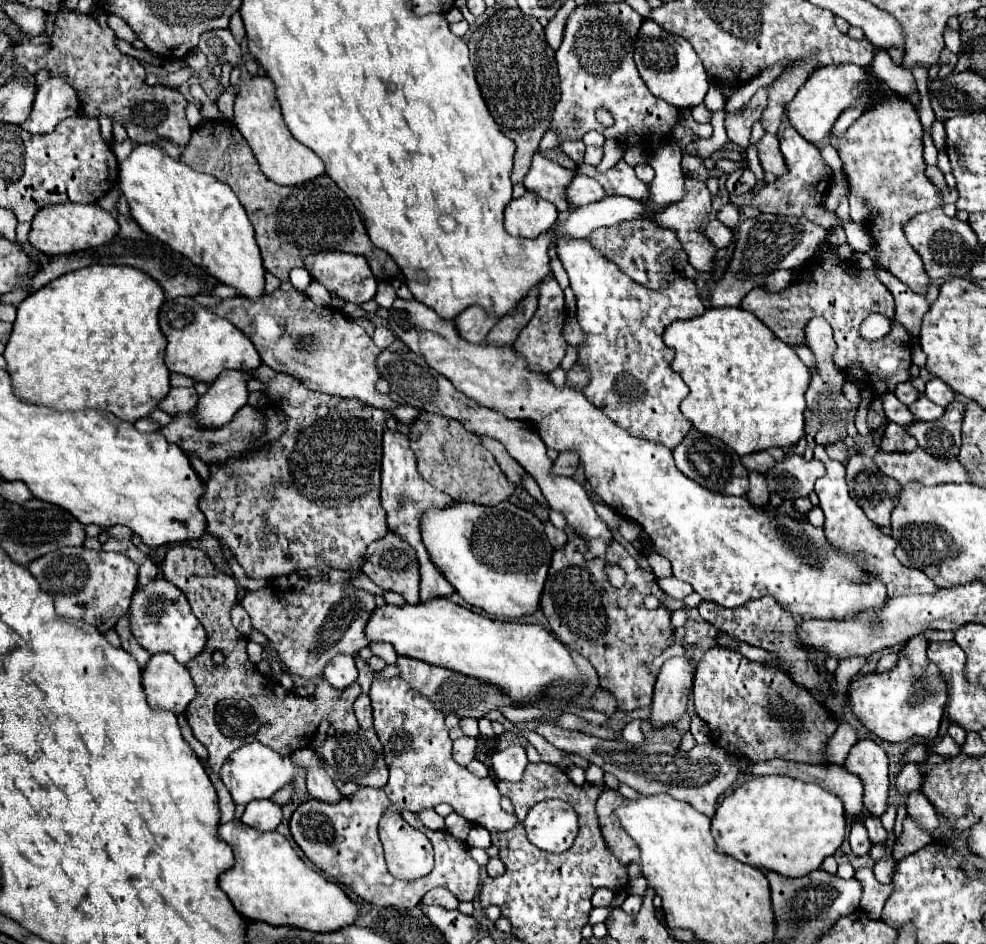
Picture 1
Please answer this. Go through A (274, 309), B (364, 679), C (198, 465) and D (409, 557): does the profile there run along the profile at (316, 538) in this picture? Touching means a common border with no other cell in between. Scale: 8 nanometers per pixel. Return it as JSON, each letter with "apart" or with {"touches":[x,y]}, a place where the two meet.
{"A":{"touches":[325,393]},"B":"apart","C":{"touches":[208,473]},"D":{"touches":[373,541]}}

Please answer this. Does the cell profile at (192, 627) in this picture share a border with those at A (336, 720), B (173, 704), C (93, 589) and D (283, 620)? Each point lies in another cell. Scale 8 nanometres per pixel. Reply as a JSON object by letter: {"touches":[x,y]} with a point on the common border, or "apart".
{"A":{"touches":[192,613]},"B":{"touches":[172,655]},"C":{"touches":[130,598]},"D":"apart"}

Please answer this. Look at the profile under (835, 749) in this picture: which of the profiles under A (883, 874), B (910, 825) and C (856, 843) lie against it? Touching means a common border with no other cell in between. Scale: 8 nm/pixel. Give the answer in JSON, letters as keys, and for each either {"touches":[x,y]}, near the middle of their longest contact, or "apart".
{"A":"apart","B":"apart","C":"apart"}

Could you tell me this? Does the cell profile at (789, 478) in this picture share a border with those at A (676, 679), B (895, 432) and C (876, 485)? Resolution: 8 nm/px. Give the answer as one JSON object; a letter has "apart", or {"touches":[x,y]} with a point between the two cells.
{"A":"apart","B":"apart","C":"apart"}

